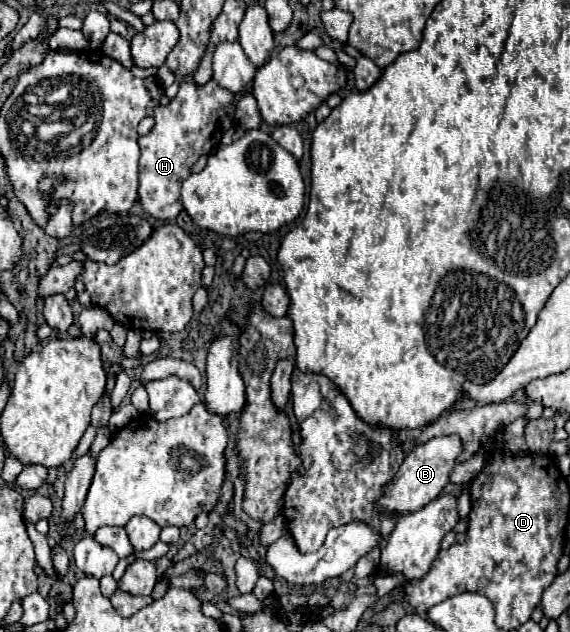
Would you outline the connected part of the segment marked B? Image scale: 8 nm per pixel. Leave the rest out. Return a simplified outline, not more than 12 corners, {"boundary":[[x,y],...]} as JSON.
{"boundary":[[433,437],[405,457],[377,509],[425,507],[449,483],[463,443]]}

